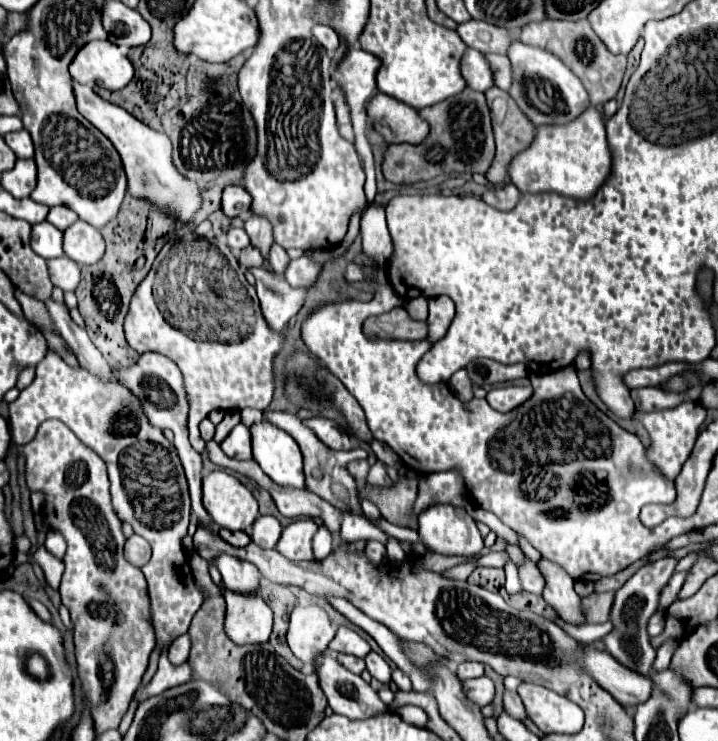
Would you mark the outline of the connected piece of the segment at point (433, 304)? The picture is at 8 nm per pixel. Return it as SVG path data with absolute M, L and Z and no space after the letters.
M437 296L429 298L429 340L441 340L455 316L455 304L449 296Z

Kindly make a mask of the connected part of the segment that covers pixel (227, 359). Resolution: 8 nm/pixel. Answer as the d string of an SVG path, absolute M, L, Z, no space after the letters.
M155 272L139 284L135 298L131 300L129 314L125 318L125 336L131 348L139 354L143 352L161 352L179 364L179 370L185 376L185 388L189 398L189 442L197 452L205 450L205 440L199 436L199 422L207 418L207 414L215 408L255 408L267 410L275 392L275 372L273 360L277 352L285 346L285 332L275 332L267 326L265 318L259 316L255 320L255 332L247 336L247 340L239 340L239 344L211 344L211 340L191 340L187 334L171 328L159 308L155 308L155 296L151 292L151 284L155 280Z

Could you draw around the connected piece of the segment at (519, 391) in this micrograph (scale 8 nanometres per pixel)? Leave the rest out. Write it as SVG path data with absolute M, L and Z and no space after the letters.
M501 386L501 388L493 388L487 392L487 402L499 412L507 412L507 410L513 410L519 404L523 404L531 396L531 392L533 392L533 388Z

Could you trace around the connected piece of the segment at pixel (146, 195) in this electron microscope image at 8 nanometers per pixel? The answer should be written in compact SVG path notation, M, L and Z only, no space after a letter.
M73 82L73 88L75 88L75 98L77 98L77 110L99 132L103 132L111 140L115 150L119 152L119 156L123 160L125 174L127 174L127 192L133 198L149 200L153 206L173 214L173 218L177 218L175 220L177 226L191 222L203 204L201 188L197 186L197 182L183 176L177 170L177 166L173 164L171 140L165 134L161 134L161 132L145 126L143 122L139 122L135 116L131 116L121 106L115 106L115 104L103 100L101 96L97 96L91 86L83 86L83 84Z

